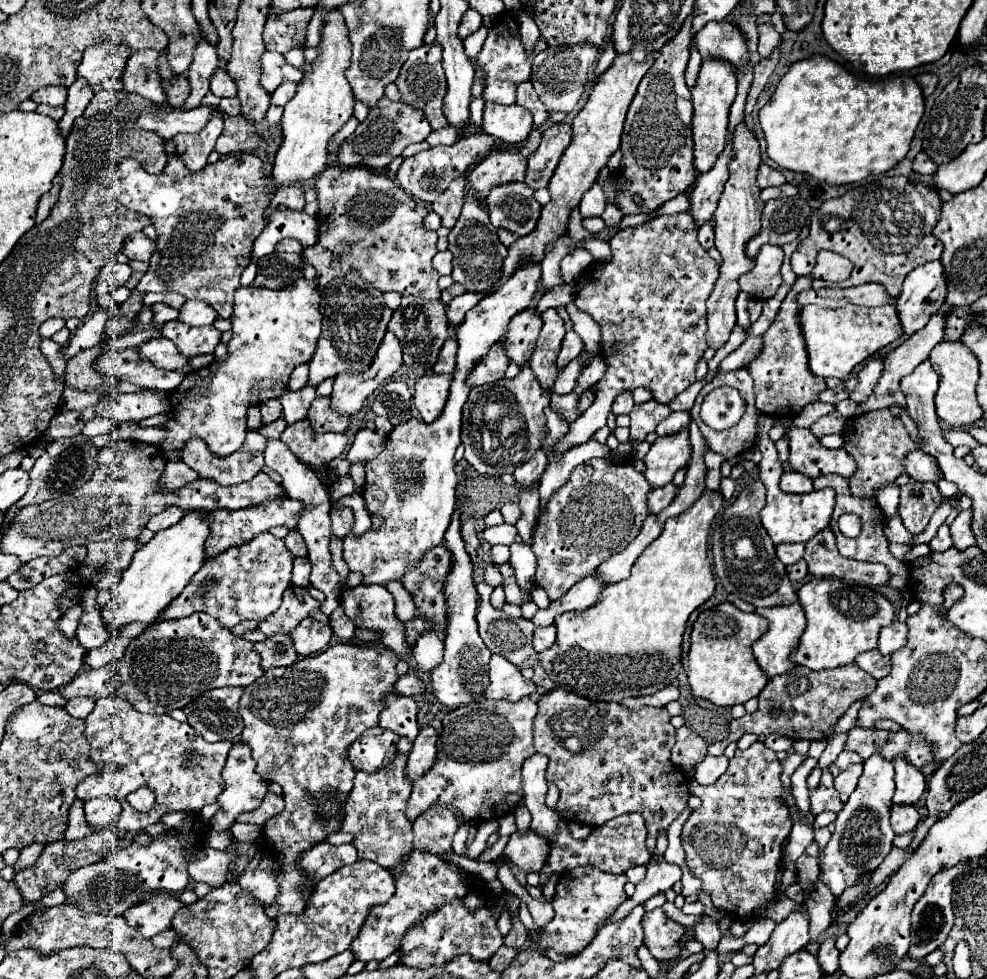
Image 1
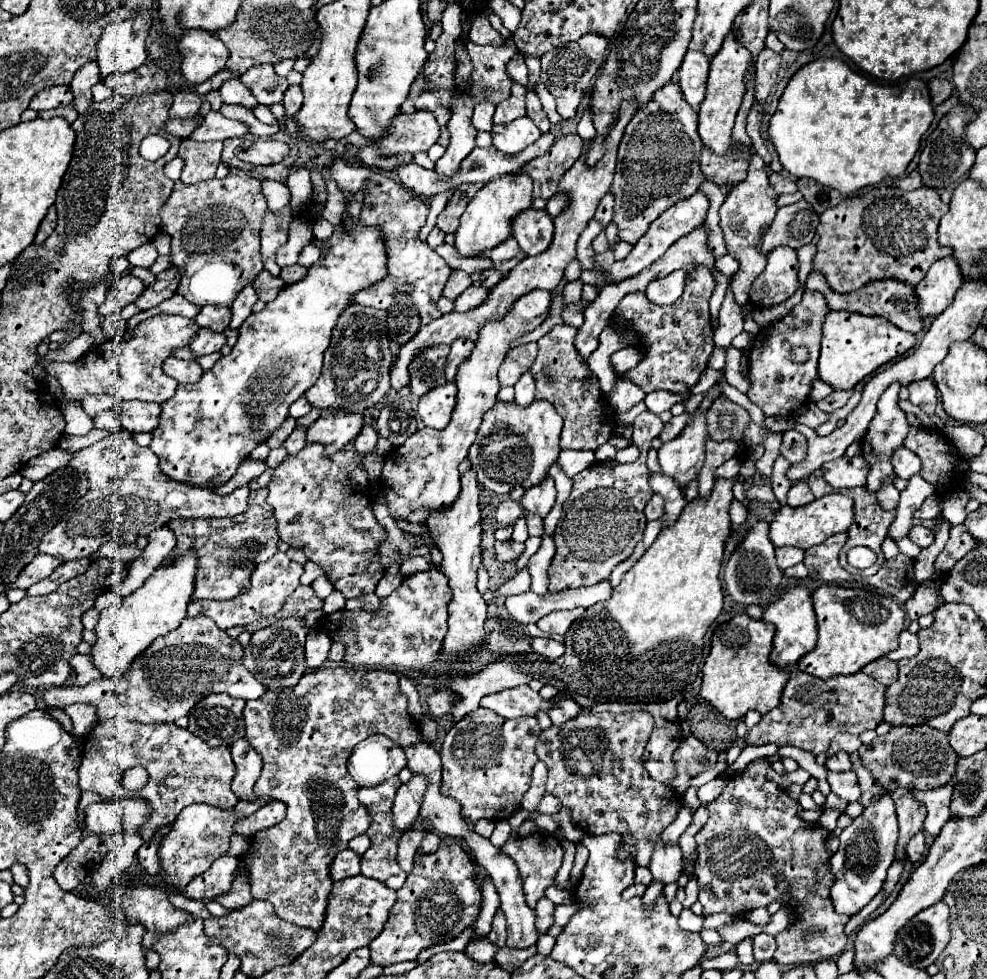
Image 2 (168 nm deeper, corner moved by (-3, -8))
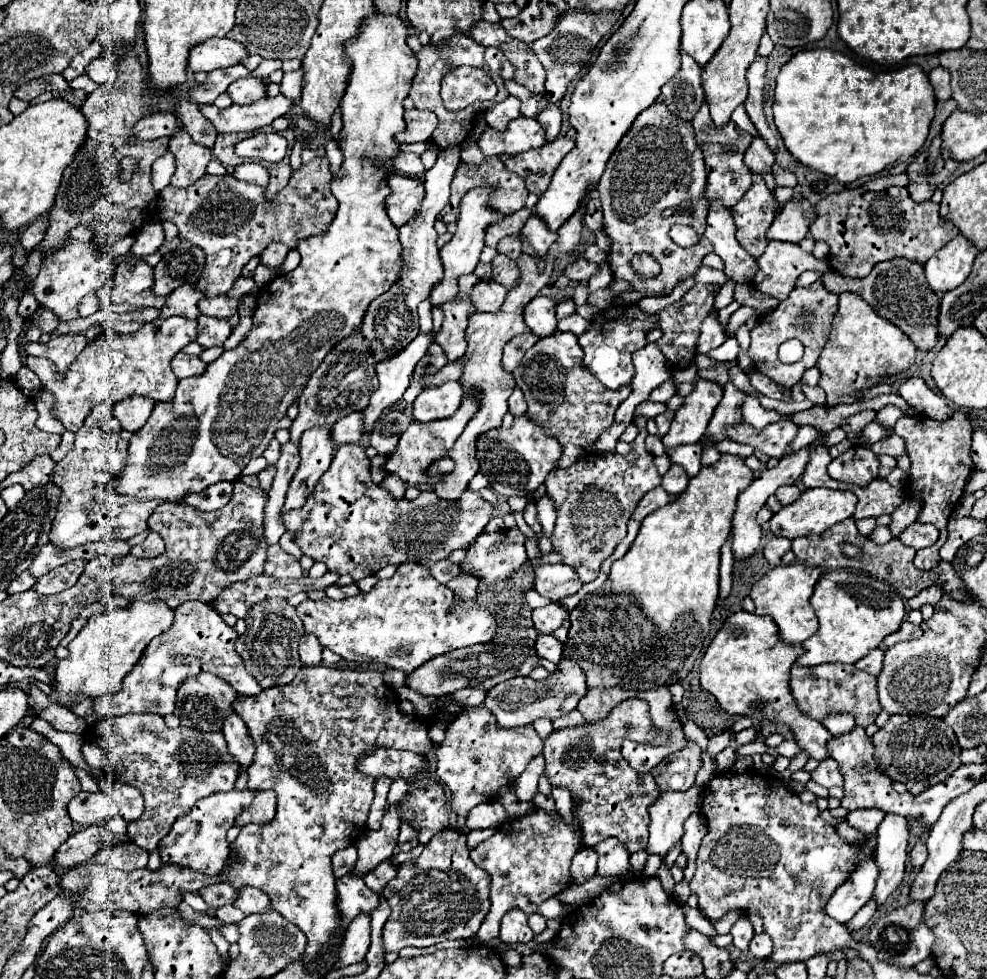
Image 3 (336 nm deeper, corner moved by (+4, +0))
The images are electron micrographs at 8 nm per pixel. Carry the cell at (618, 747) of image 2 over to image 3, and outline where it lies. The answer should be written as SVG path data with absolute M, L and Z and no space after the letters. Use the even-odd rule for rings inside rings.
M642 699L622 701L600 721L554 729L544 741L544 773L552 787L568 789L574 797L574 815L582 827L582 841L586 847L592 847L606 837L618 837L628 853L646 849L650 821L648 807L658 801L660 789L654 785L650 773L636 773L622 757L620 745L625 739L653 745L664 745L668 741L666 734L654 729L648 703Z

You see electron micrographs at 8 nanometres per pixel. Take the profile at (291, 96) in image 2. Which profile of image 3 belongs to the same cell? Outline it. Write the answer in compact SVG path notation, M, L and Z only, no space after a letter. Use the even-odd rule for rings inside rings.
M292 71L292 73L284 73L282 83L280 83L280 93L284 97L288 97L290 101L298 101L300 91L302 91L302 71Z

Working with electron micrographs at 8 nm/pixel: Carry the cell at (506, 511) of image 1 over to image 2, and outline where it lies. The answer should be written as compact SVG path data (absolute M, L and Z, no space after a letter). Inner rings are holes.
M529 513L527 517L527 525L529 525L529 535L543 535L543 517L541 515L533 515Z

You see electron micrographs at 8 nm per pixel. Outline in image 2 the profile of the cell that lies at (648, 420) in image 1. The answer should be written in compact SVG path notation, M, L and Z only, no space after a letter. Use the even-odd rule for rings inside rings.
M645 411L635 417L633 427L632 444L641 449L641 457L635 463L619 465L615 461L601 461L573 477L573 489L563 503L563 515L553 537L557 553L549 569L551 593L587 587L609 579L613 567L625 561L643 537L647 523L643 509L653 495L649 485L651 471L647 469L647 453L651 449L651 441L659 437L663 423L655 413Z

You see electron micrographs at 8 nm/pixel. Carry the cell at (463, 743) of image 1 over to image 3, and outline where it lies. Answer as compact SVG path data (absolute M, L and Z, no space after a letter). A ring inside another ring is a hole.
M484 705L470 707L448 725L446 739L436 749L436 779L450 789L454 813L466 817L476 805L496 801L500 789L514 783L532 757L540 753L542 739L532 725L502 729Z

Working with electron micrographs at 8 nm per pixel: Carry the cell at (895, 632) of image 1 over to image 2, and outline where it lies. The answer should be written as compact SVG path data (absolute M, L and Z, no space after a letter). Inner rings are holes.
M903 631L901 637L899 637L899 647L895 651L891 651L887 657L891 661L899 661L903 657L915 657L919 653L919 639L917 635L913 635L911 631Z

